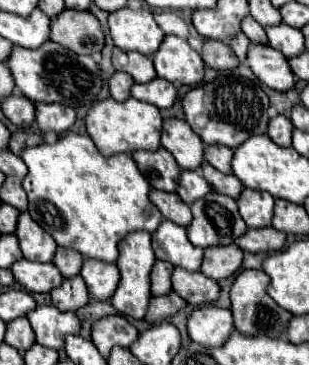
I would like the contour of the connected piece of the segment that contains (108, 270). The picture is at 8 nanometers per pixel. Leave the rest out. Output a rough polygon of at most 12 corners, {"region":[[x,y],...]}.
{"region":[[84,261],[90,297],[110,301],[120,283],[116,265]]}

